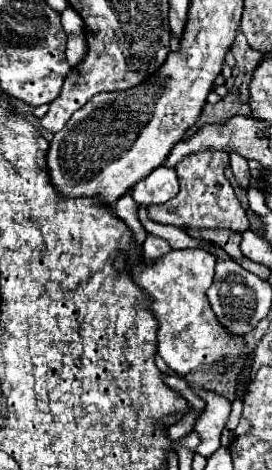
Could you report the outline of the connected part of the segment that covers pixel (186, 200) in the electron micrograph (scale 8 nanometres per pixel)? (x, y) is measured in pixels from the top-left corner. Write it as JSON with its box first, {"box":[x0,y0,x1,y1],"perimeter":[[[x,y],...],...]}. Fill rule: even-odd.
{"box":[148,151,250,233],"perimeter":[[[204,151],[198,155],[188,155],[178,163],[180,193],[164,205],[150,205],[148,217],[156,223],[166,223],[182,229],[230,229],[244,233],[250,223],[234,193],[232,183],[224,175],[228,167],[230,153],[226,151]]]}

